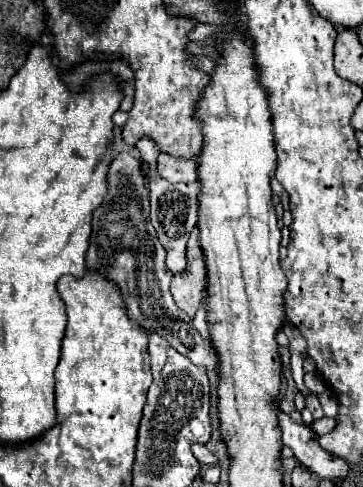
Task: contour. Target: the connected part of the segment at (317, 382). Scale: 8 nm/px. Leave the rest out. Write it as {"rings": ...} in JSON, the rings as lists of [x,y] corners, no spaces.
{"rings":[[[309,372],[309,374],[305,374],[305,386],[307,386],[313,394],[317,394],[317,396],[323,394],[323,392],[327,390],[327,386],[325,386],[321,374],[317,374],[317,372]]]}

